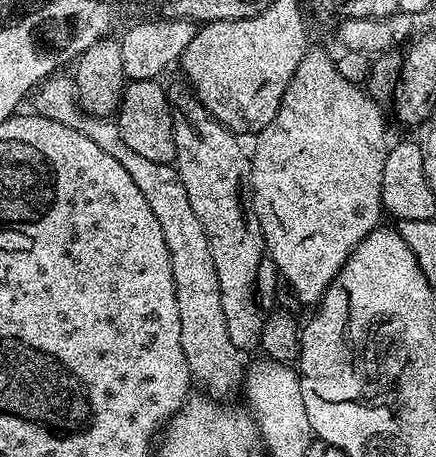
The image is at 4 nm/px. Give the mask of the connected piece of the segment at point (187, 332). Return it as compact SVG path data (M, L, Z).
M53 75L40 82L31 94L30 102L35 116L54 119L82 135L86 139L94 139L102 151L114 155L122 167L138 183L138 191L146 195L146 203L150 203L150 211L158 215L158 223L162 223L162 235L166 239L166 247L170 251L170 267L174 275L174 287L178 299L178 319L182 322L182 351L186 354L188 372L201 385L203 392L217 403L227 402L232 392L239 390L246 376L246 361L240 350L230 343L230 334L226 328L226 318L222 315L222 299L218 287L218 271L214 271L214 255L210 255L210 243L206 239L206 231L202 231L202 223L198 223L198 215L194 215L194 207L190 207L190 199L186 195L186 187L182 187L182 179L178 175L175 164L154 163L138 155L131 147L126 147L126 139L122 139L122 131L116 126L111 116L96 117L85 111L77 100L77 87L71 76Z

